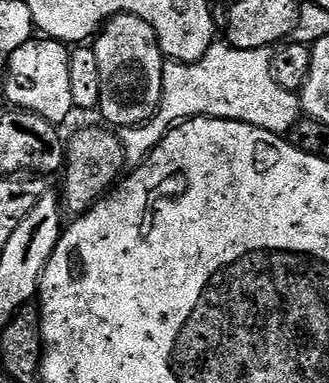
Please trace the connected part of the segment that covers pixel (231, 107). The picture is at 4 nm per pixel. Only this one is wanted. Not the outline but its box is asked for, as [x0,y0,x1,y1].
[118,39,301,165]

